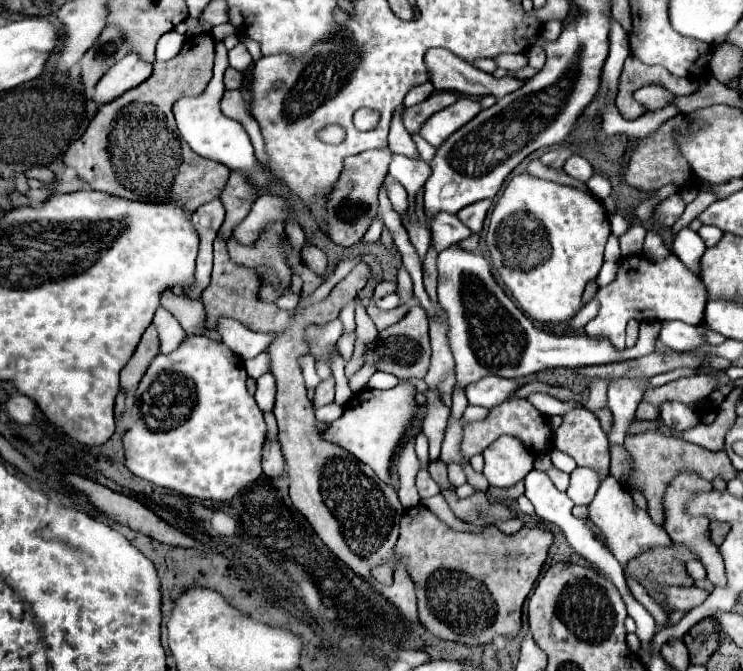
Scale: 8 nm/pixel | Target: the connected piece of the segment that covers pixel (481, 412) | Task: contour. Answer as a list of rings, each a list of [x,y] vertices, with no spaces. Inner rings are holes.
[[[467,406],[465,414],[463,414],[463,420],[465,422],[477,422],[477,420],[485,420],[489,414],[487,408],[477,408],[477,406]]]

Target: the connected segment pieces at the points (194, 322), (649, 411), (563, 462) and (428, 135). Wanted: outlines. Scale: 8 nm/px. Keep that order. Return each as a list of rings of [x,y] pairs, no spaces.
[[[165,292],[161,306],[179,320],[189,336],[197,336],[201,330],[207,330],[207,314],[201,300],[179,300],[179,296]]]
[[[641,402],[639,408],[637,408],[637,418],[641,420],[655,420],[657,416],[657,406],[649,404],[649,402]]]
[[[556,448],[551,452],[551,460],[559,470],[563,470],[563,472],[573,472],[573,469],[577,467],[576,462],[570,456],[567,456],[565,452],[557,450]]]
[[[463,96],[453,106],[443,108],[435,112],[431,118],[427,118],[427,122],[423,122],[423,126],[419,128],[419,136],[423,136],[431,146],[439,148],[455,130],[459,130],[479,112],[481,112],[479,100]]]

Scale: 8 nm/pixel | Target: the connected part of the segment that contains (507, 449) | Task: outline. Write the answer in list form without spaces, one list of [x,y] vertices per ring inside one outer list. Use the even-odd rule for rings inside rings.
[[[513,436],[497,438],[485,452],[485,478],[491,486],[511,488],[533,470],[533,452]]]

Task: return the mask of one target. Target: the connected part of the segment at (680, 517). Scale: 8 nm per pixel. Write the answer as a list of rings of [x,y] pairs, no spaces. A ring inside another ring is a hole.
[[[679,474],[671,486],[667,488],[665,492],[665,532],[669,534],[669,538],[673,542],[683,542],[687,544],[697,556],[699,560],[703,562],[703,566],[707,568],[707,578],[711,580],[713,586],[725,586],[725,562],[717,550],[717,546],[709,540],[709,518],[707,516],[690,516],[687,513],[687,501],[697,492],[703,492],[703,490],[711,490],[711,482],[695,476],[695,474]]]

